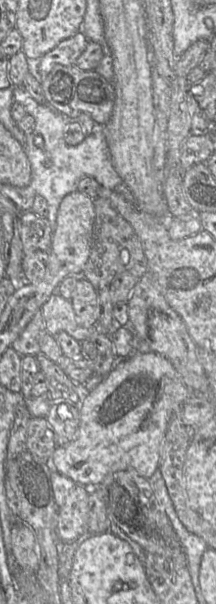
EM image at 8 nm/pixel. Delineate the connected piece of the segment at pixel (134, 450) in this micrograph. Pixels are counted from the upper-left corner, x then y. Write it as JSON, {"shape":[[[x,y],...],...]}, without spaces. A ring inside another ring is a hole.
{"shape":[[[151,350],[133,352],[129,358],[118,360],[113,369],[103,378],[101,383],[86,396],[80,408],[81,420],[78,433],[69,444],[56,447],[50,459],[51,468],[86,488],[95,487],[106,475],[123,470],[135,471],[138,475],[149,480],[157,471],[159,466],[160,449],[165,437],[171,412],[175,407],[180,407],[191,396],[195,395],[192,390],[183,383],[177,371],[166,357]]]}

